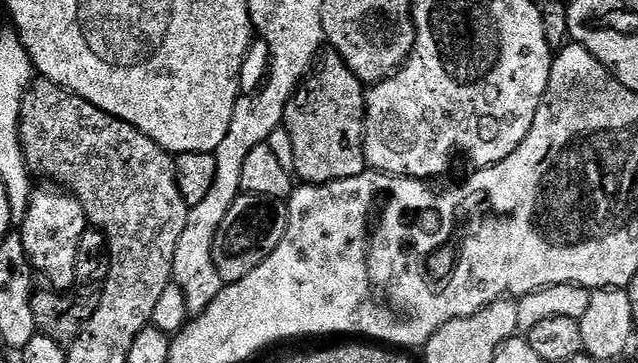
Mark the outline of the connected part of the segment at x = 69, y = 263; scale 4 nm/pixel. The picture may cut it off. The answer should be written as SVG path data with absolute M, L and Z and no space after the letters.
M45 182L32 195L32 204L24 215L24 224L19 224L18 234L22 237L22 245L26 245L26 257L30 257L33 272L45 279L47 286L53 291L70 291L77 286L76 268L78 244L82 241L82 233L90 226L88 215L82 209L71 191L51 182Z

